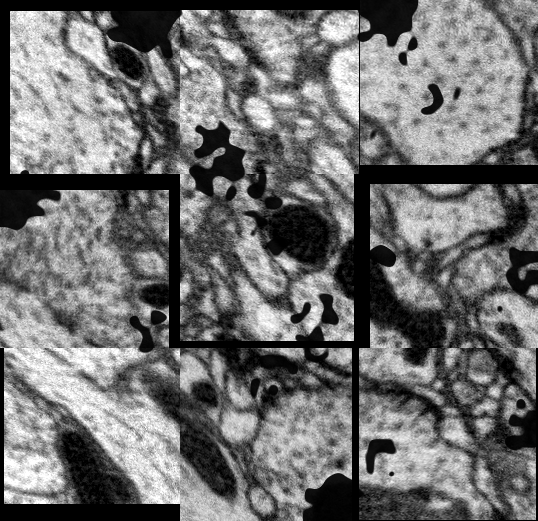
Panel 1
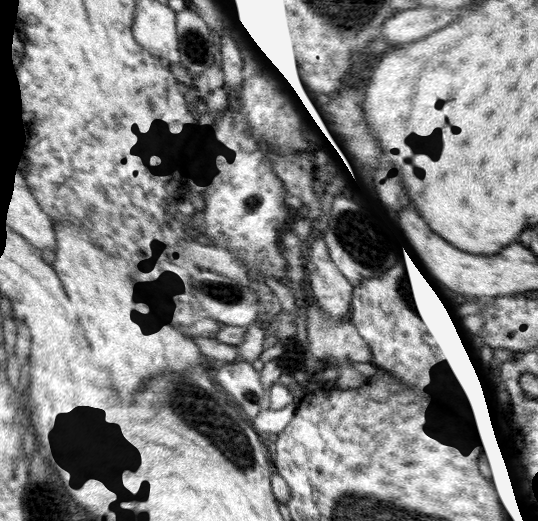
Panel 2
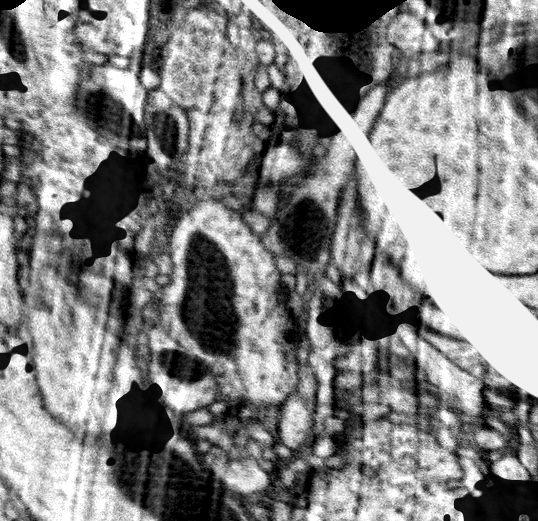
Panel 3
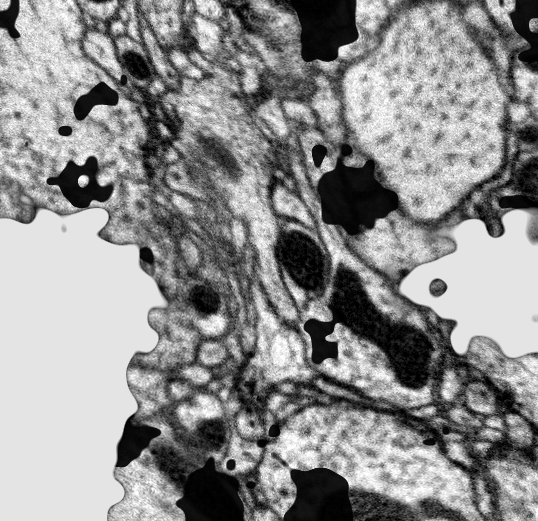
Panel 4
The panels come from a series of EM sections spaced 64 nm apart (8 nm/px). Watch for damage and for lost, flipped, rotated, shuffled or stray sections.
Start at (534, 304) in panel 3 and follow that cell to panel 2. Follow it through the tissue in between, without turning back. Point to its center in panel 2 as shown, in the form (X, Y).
(516, 270)

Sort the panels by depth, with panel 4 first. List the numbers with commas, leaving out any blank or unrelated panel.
4, 1, 2, 3

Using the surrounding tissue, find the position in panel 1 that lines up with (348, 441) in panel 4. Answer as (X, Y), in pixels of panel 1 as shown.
(341, 432)

